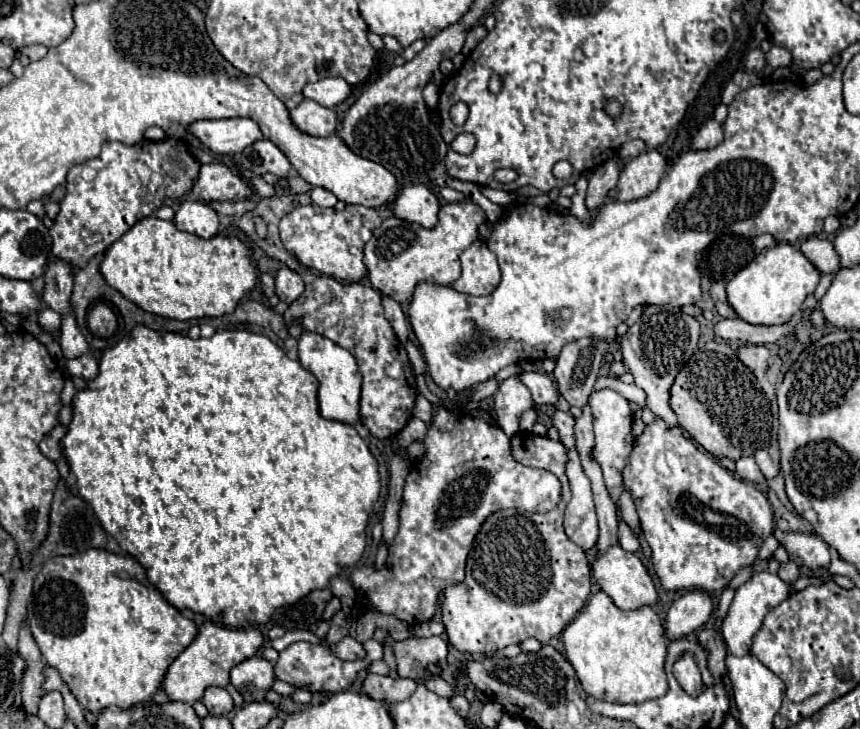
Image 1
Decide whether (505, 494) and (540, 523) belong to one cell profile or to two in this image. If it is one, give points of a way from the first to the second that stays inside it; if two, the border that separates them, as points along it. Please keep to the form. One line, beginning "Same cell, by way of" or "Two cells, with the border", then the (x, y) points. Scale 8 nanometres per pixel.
Two cells, with the border (481, 526), (483, 526), (485, 520), (491, 514), (499, 510), (514, 508), (526, 510), (530, 513), (549, 513), (562, 500), (562, 490)

